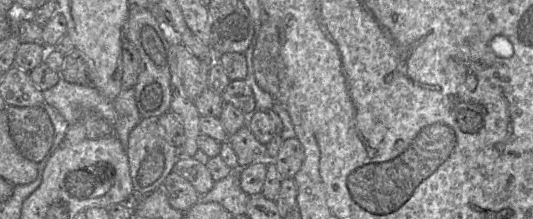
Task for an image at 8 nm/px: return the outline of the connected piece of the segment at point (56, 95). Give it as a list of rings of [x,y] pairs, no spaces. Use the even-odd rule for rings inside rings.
[[[61,78],[50,89],[42,91],[44,103],[54,107],[71,125],[79,122],[83,111],[95,111],[113,128],[118,113],[113,101],[103,97],[93,86],[82,86]]]

